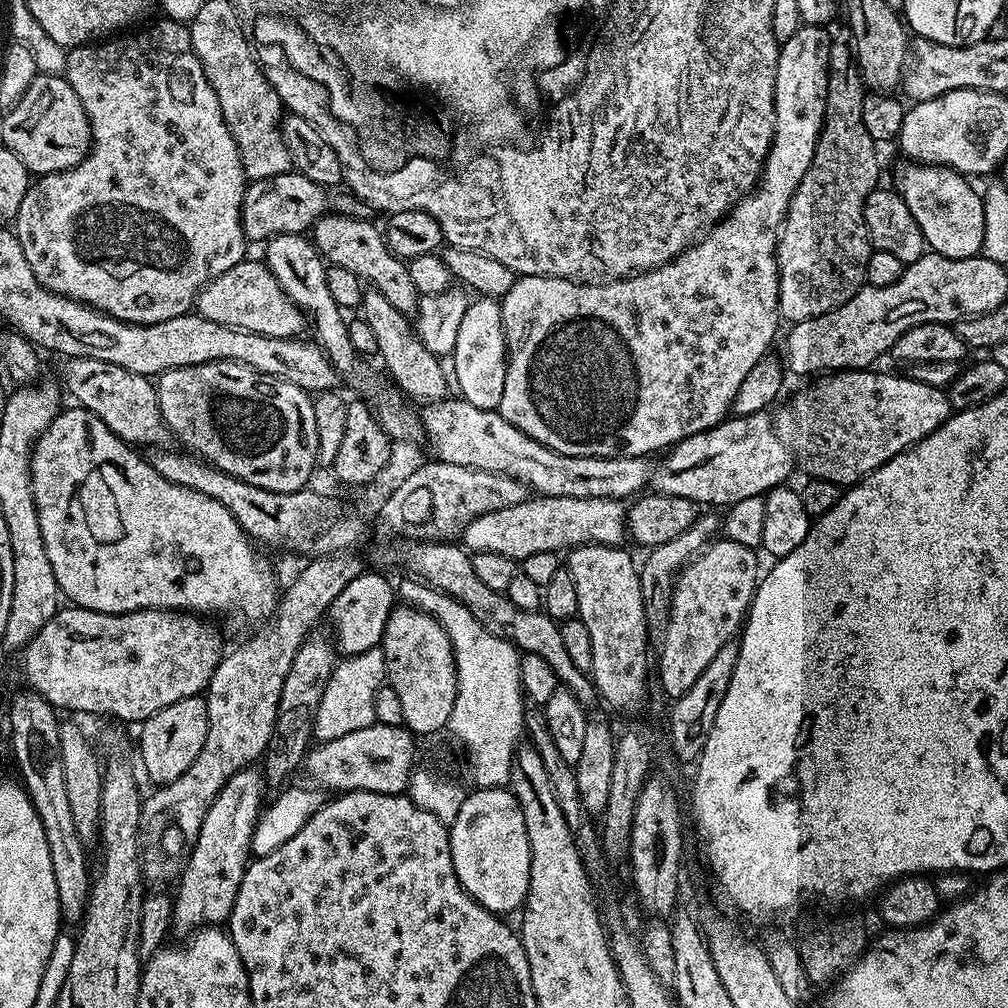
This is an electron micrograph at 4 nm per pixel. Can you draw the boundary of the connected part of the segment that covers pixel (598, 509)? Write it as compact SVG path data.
M533 495L518 506L506 506L506 510L494 510L474 518L462 533L463 547L472 552L493 552L517 562L530 558L530 554L559 553L560 548L571 550L581 544L623 545L626 540L626 504L614 498L568 498L566 496Z

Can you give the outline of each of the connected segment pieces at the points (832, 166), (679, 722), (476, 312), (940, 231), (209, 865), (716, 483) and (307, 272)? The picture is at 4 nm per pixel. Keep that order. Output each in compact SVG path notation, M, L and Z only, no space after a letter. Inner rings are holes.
M840 26L832 32L832 45L830 46L830 62L828 63L828 89L826 90L826 114L824 115L824 125L820 131L820 137L814 150L814 162L810 162L810 170L806 170L806 178L798 182L798 190L794 190L794 198L790 198L790 206L786 218L780 227L780 237L776 240L776 261L778 262L778 278L780 279L780 289L778 290L778 306L780 315L785 321L797 324L806 318L818 318L818 314L826 314L842 302L846 302L865 283L866 262L870 251L870 237L868 227L864 221L864 203L868 195L881 183L880 180L880 160L876 157L877 141L866 134L866 125L862 122L862 102L866 95L866 85L860 76L860 65L856 62L856 53L852 43L852 31L847 26Z
M730 639L714 654L713 661L702 674L698 681L694 682L686 694L677 697L673 701L673 708L670 712L670 740L675 756L684 761L693 763L699 759L699 754L704 748L704 742L709 736L710 728L713 726L714 718L717 716L718 708L726 696L726 689L733 677L734 665L738 660L739 643Z
M476 298L469 303L466 314L462 314L462 323L458 326L458 342L454 342L451 360L450 372L454 377L455 387L456 384L460 387L459 395L462 399L482 410L499 409L508 369L508 346L504 342L499 299Z
M904 162L897 170L895 191L899 192L906 206L910 206L910 214L914 214L914 222L918 222L918 230L922 230L924 243L931 251L946 258L970 258L980 252L984 233L984 197L979 191L972 189L972 184L973 181L969 177L937 164Z
M256 766L243 768L225 782L210 810L206 810L206 818L202 818L202 826L190 844L192 853L185 864L183 861L180 885L174 891L172 927L176 932L191 934L198 926L220 926L227 921L244 869L250 863L252 831L262 811L260 794L265 790L263 771Z
M767 411L749 416L732 416L705 432L673 444L659 457L660 465L650 472L650 484L657 493L677 495L699 506L742 502L742 498L763 496L785 483L794 469L794 456L780 441Z
M300 234L273 236L265 248L268 249L263 259L284 293L306 313L310 328L316 331L315 343L319 344L337 369L343 370L354 358L357 359L358 353L348 337L345 313L336 305L334 298L330 298L330 290L326 287L326 264L320 253L316 251L311 239Z

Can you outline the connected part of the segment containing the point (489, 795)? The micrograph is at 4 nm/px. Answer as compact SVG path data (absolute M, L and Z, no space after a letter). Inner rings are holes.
M507 787L476 788L465 795L458 818L450 825L450 854L458 882L486 910L497 914L512 912L523 905L530 886L530 838L526 838L526 822L516 797Z

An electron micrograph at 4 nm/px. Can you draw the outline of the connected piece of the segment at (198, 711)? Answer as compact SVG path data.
M203 695L182 698L182 702L174 702L158 714L154 714L150 719L143 721L140 728L140 760L144 763L144 772L153 780L153 785L169 784L174 782L174 778L182 778L186 770L198 758L202 750L202 742L206 742L206 730L208 729L208 702Z

